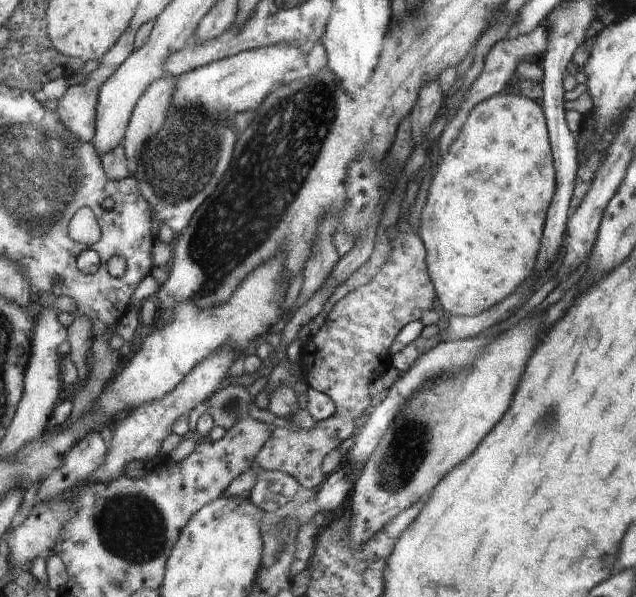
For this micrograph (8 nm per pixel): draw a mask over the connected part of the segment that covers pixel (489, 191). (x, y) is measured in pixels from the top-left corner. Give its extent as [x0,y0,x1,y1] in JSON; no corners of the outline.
[418,93,558,317]

